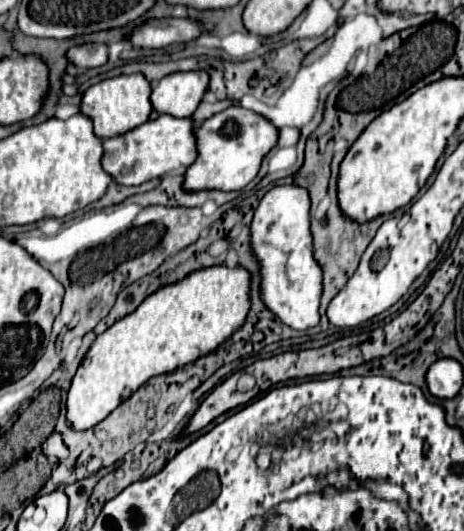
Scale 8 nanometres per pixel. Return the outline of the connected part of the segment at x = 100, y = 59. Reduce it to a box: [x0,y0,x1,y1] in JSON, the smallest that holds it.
[69,44,109,68]

